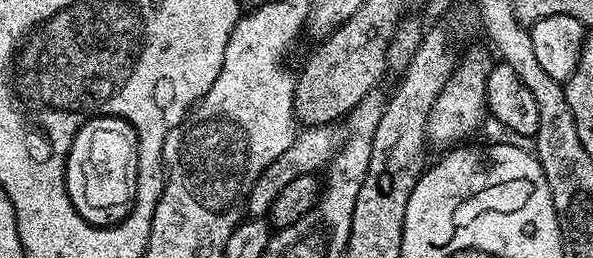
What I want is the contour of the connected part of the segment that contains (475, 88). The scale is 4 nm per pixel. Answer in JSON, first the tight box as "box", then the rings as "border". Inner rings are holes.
{"box":[427,47,493,149],"border":[[[479,47],[473,48],[472,51],[464,50],[449,81],[445,81],[445,89],[441,89],[437,101],[433,101],[433,109],[427,122],[427,137],[434,146],[436,143],[437,146],[443,147],[442,149],[454,148],[470,140],[467,138],[482,128],[484,120],[489,115],[486,82],[493,66],[492,52],[487,51],[482,51]]]}

